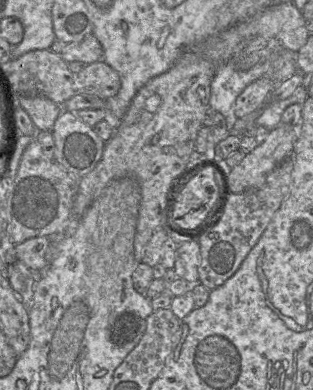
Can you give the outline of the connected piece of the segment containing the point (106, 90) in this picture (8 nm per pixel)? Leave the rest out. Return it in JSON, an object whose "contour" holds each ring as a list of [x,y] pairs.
{"contour":[[[102,59],[85,64],[80,72],[74,75],[75,93],[89,94],[107,100],[114,97],[120,88],[120,78]]]}

